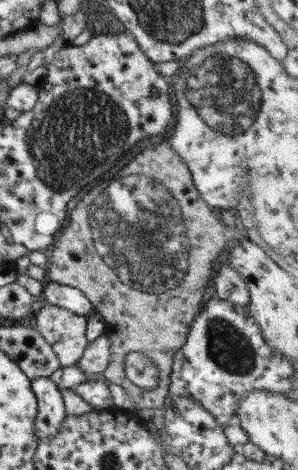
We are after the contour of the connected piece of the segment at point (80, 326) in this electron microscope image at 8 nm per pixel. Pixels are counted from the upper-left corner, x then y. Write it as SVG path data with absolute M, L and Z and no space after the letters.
M44 305L34 316L35 331L51 347L59 362L59 368L75 366L83 354L87 339L85 339L86 317L78 316L53 305Z

